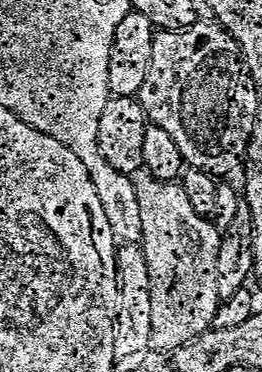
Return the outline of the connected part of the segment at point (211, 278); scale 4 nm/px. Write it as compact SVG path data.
M139 170L131 175L131 183L137 192L137 205L141 207L142 248L149 264L149 284L153 296L153 336L151 345L159 352L174 352L185 344L197 340L215 325L219 311L220 296L217 292L217 252L221 232L214 221L197 216L189 196L185 196L179 182L162 182L148 170Z

